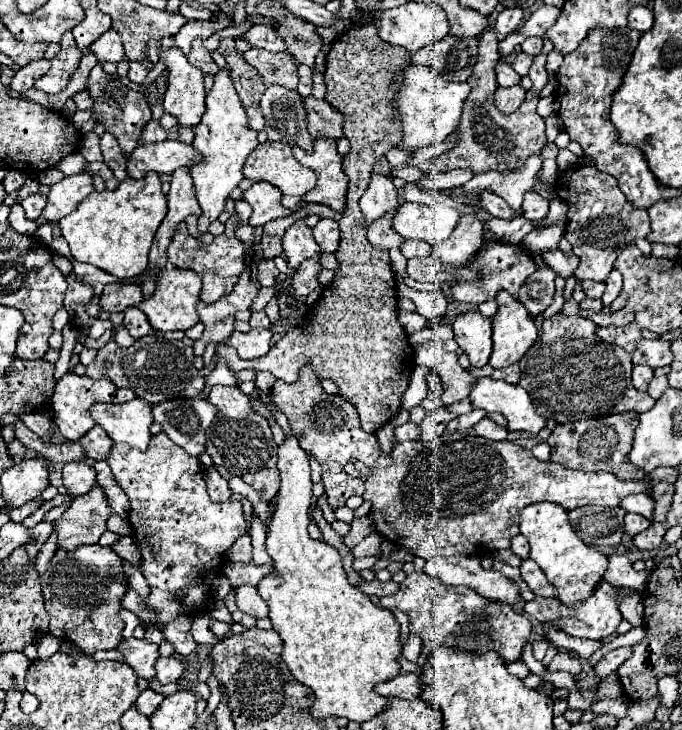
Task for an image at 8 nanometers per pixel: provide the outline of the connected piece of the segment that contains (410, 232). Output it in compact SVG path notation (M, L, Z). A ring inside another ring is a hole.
M404 202L394 216L394 230L412 240L424 240L430 246L438 246L452 236L460 212L448 204L412 204Z

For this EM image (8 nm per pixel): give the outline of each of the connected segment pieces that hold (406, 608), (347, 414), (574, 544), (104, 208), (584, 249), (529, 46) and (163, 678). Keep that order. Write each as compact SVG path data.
M412 572L392 596L380 598L386 610L402 610L410 618L410 632L422 640L422 654L430 656L436 646L460 648L474 656L498 652L504 662L518 662L522 648L530 640L532 622L524 614L516 614L510 604L484 598L464 586L442 586L424 572Z
M310 364L300 368L298 380L292 384L276 380L270 390L270 404L274 404L288 418L292 434L296 436L300 446L320 462L322 482L332 510L344 506L350 496L362 496L364 492L364 482L344 472L344 464L350 458L362 460L366 462L366 466L388 466L388 462L392 462L390 456L382 454L376 436L362 430L356 408L340 396L324 394L320 378L316 376L314 366Z
M532 504L520 512L520 534L530 542L530 558L540 564L546 578L556 586L558 600L572 606L580 600L586 600L594 586L602 580L604 570L608 568L606 556L592 546L586 546L576 532L572 530L566 510L560 504Z
M148 172L140 180L126 178L116 190L94 192L82 200L72 214L64 216L58 226L62 228L62 236L68 240L70 252L76 260L88 262L122 280L146 270L148 250L164 216L166 196L160 190L158 174Z
M570 166L564 174L558 176L554 188L568 206L566 238L572 244L572 252L580 258L580 266L576 268L574 276L580 282L604 282L614 266L618 248L632 244L636 238L646 238L646 234L650 232L648 212L634 210L620 192L616 178L596 170L594 166Z
M540 36L526 38L526 40L520 44L520 48L522 48L522 52L526 52L526 54L530 54L530 56L536 56L536 54L540 54L540 50L542 50L542 38L540 38Z
M158 658L158 660L156 660L156 676L154 676L154 678L156 678L160 684L176 682L182 672L184 672L184 668L182 668L180 662L176 662L174 658Z

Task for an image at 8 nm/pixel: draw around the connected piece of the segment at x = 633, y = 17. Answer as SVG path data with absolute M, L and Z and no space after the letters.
M634 6L628 14L628 26L638 30L638 32L646 32L650 30L654 24L654 16L652 16L652 10L646 8L646 6Z

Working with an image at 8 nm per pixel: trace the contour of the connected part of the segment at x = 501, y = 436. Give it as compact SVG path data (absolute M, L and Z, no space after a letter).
M482 418L478 424L474 424L474 432L478 436L490 438L490 440L506 440L506 436L508 436L508 430L502 428L502 426L498 426L490 418Z

